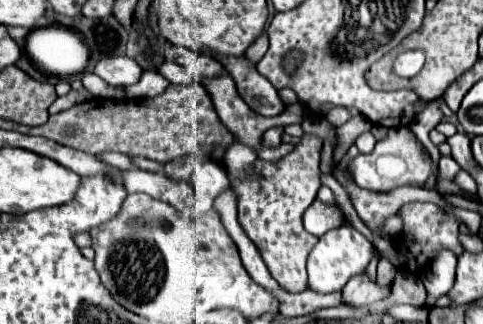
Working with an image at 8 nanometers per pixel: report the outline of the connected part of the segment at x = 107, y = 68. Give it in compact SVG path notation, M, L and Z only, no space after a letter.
M106 57L96 63L94 73L102 77L108 85L120 85L120 87L130 87L140 81L142 77L142 67L130 59L130 57Z

